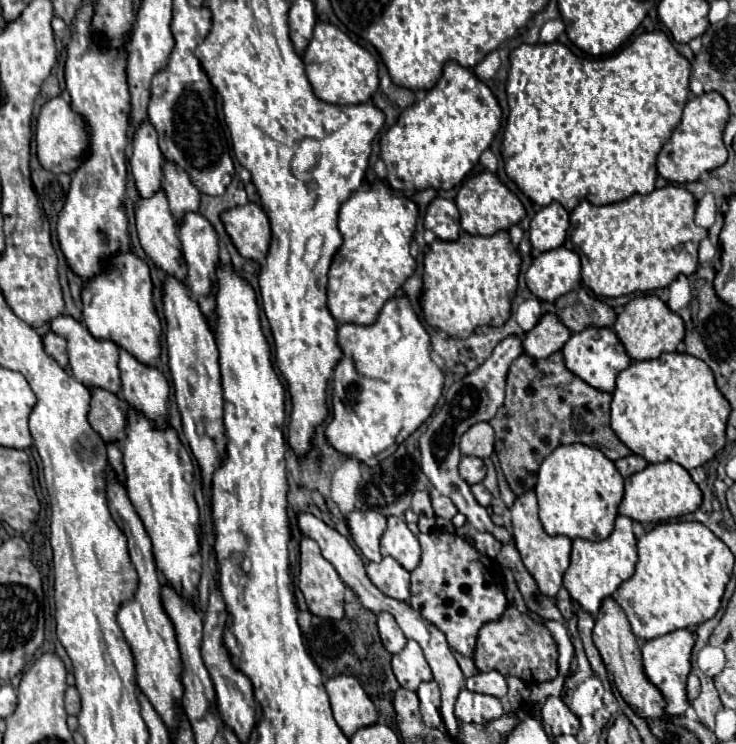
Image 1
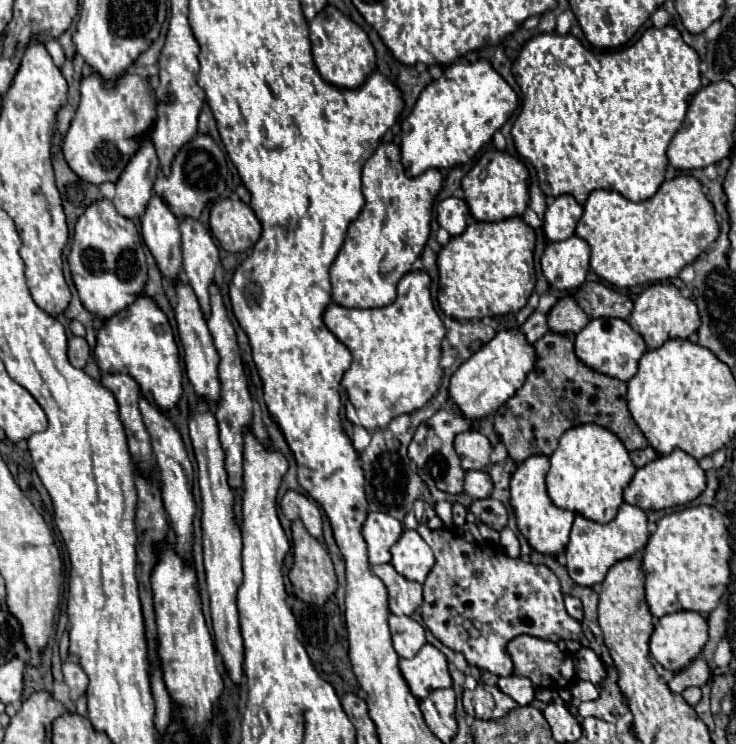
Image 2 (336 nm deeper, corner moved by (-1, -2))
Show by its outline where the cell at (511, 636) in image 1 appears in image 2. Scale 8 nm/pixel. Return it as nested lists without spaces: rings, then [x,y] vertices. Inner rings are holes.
[[[518,635],[516,639],[508,643],[508,653],[514,661],[514,675],[528,677],[536,689],[558,689],[562,681],[570,683],[574,677],[572,659],[564,651],[560,651],[560,647],[552,641],[544,641],[544,639],[530,637],[530,635]]]

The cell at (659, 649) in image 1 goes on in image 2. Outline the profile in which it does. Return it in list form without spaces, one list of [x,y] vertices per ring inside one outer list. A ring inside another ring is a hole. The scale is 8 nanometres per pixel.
[[[678,611],[678,613],[664,615],[656,621],[654,633],[650,637],[650,653],[666,671],[676,673],[698,657],[698,653],[704,649],[706,641],[708,641],[706,619],[696,611]]]

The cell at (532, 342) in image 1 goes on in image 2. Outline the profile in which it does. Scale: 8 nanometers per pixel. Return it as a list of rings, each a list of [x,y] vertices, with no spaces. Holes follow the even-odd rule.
[[[570,295],[558,299],[558,303],[548,313],[548,327],[554,333],[578,333],[588,321],[588,315],[584,315],[576,299]]]

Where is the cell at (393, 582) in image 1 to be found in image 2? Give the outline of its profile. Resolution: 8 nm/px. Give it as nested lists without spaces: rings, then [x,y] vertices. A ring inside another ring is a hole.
[[[390,563],[372,565],[370,571],[386,585],[390,597],[388,607],[394,615],[412,615],[422,605],[422,585],[398,575]]]

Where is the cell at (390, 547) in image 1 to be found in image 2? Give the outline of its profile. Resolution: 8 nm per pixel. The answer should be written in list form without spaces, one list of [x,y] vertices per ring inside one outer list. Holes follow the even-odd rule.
[[[406,529],[392,547],[392,565],[408,581],[422,583],[434,567],[434,555],[428,543],[412,529]]]

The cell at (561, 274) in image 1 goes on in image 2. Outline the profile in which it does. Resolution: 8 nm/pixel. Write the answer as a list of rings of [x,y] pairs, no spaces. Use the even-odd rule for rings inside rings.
[[[572,235],[566,241],[548,243],[542,255],[542,271],[552,287],[558,291],[570,291],[584,283],[590,269],[590,245]]]

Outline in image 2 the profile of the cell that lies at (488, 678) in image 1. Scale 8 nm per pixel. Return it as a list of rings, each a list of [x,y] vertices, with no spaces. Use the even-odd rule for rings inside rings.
[[[510,675],[510,677],[500,677],[498,687],[510,695],[518,705],[530,705],[534,699],[534,687],[528,677],[520,675]]]

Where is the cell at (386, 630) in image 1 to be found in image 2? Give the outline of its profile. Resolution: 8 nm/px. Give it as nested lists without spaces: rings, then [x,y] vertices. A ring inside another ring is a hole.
[[[390,615],[390,631],[396,653],[406,659],[414,657],[427,642],[424,627],[410,616]]]

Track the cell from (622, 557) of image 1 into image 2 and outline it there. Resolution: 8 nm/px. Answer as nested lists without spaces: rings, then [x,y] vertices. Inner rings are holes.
[[[622,503],[618,509],[618,515],[610,523],[604,523],[604,525],[590,521],[582,515],[576,515],[572,531],[570,531],[570,541],[566,545],[566,561],[568,561],[566,569],[578,585],[594,587],[604,581],[608,569],[616,561],[640,555],[648,543],[648,537],[650,537],[648,517],[644,509],[630,505],[630,503]]]

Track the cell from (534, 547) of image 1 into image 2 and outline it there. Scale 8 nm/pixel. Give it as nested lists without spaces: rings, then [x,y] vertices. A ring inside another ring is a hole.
[[[532,455],[516,467],[516,471],[512,473],[512,479],[510,479],[510,503],[514,507],[518,529],[526,537],[526,541],[544,555],[558,555],[560,551],[564,551],[564,547],[568,543],[574,513],[556,507],[552,503],[552,499],[548,497],[546,483],[544,483],[544,477],[550,467],[548,461],[550,461],[548,455]]]

